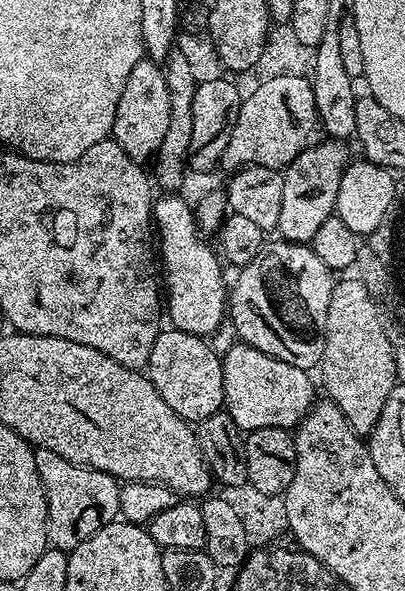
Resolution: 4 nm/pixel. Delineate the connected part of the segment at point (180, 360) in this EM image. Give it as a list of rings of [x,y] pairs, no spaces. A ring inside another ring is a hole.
[[[168,327],[160,331],[153,350],[149,350],[145,375],[153,382],[157,394],[165,398],[169,410],[188,422],[204,420],[223,408],[223,361],[220,353],[215,353],[207,343],[202,336]]]

